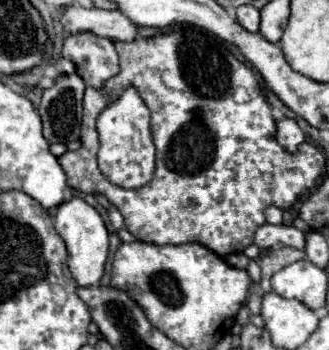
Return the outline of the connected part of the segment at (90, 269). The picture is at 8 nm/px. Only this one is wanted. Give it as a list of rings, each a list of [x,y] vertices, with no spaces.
[[[73,196],[69,202],[63,202],[59,206],[57,216],[55,216],[55,230],[67,246],[67,254],[69,254],[67,266],[75,282],[79,286],[97,286],[103,276],[105,260],[109,254],[109,232],[105,228],[101,214],[83,198]]]

